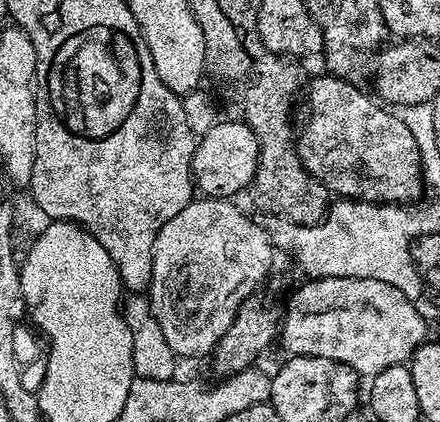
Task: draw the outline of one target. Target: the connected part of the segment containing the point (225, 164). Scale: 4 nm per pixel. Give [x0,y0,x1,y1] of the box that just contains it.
[190,120,258,199]

